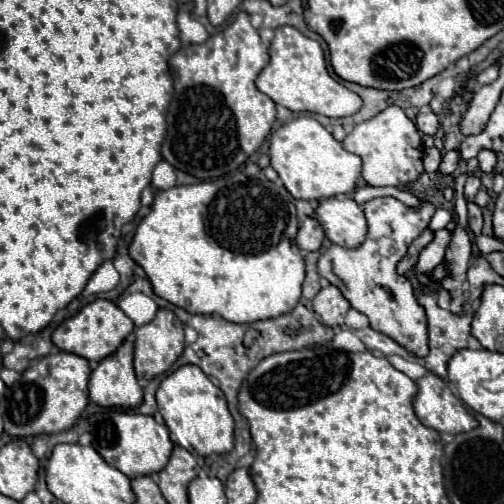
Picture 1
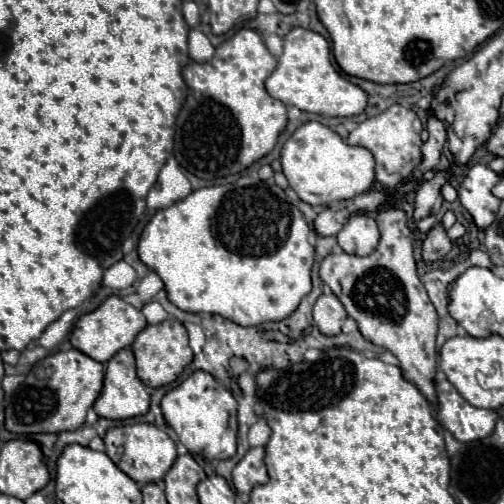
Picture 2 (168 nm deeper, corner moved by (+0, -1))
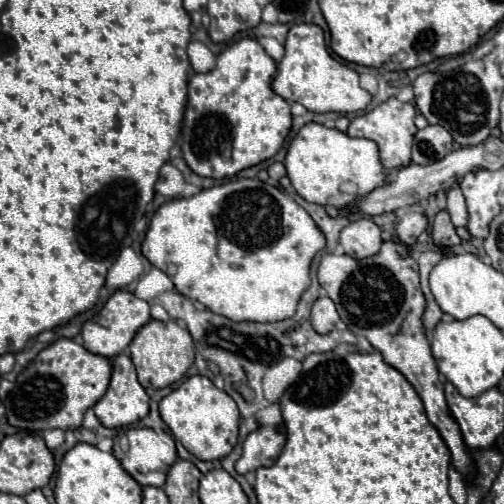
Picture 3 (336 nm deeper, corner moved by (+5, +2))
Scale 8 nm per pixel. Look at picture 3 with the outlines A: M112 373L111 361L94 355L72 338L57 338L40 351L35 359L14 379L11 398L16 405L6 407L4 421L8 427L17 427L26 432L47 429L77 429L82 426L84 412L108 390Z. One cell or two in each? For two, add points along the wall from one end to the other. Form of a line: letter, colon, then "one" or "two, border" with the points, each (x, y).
A: one

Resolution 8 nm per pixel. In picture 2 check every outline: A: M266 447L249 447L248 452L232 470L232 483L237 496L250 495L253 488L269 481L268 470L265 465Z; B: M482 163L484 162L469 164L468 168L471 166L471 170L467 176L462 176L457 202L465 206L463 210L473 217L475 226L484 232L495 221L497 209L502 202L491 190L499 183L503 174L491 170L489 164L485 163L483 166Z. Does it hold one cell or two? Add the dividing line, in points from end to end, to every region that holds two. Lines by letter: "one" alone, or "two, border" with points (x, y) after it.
A: one
B: one

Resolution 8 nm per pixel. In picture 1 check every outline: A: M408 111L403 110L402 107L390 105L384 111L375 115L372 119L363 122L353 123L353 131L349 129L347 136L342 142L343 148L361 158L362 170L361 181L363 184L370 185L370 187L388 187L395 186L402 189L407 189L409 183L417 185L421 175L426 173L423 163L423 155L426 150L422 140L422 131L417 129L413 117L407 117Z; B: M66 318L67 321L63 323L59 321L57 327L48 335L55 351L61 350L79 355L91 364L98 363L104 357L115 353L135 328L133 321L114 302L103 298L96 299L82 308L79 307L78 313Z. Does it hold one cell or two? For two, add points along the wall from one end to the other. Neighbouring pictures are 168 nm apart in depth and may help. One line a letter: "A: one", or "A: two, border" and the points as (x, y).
A: one
B: one

